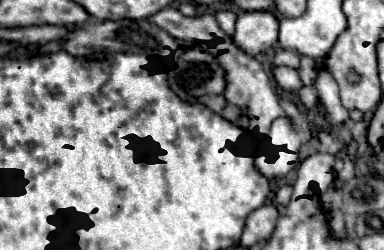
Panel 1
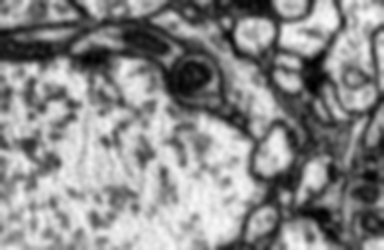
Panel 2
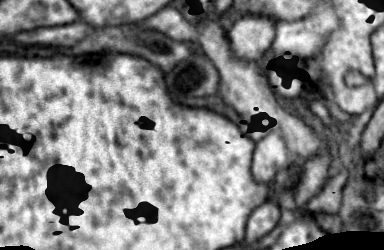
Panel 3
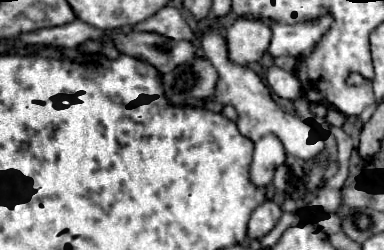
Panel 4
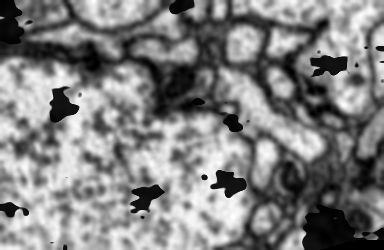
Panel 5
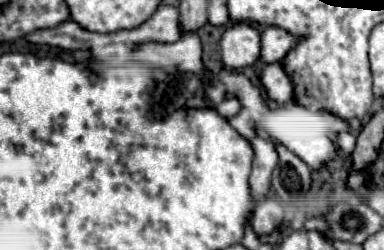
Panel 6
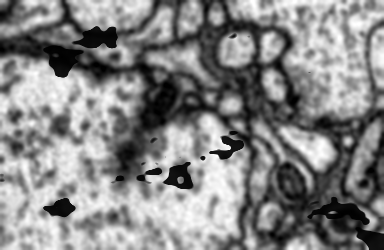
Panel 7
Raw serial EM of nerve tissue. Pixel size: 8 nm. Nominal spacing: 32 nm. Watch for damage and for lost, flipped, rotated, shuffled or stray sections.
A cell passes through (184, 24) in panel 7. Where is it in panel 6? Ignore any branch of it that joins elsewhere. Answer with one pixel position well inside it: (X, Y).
(193, 9)

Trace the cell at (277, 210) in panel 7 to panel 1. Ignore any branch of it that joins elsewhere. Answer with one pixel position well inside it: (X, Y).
(259, 228)

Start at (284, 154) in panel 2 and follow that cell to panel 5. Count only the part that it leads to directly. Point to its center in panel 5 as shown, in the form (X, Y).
(268, 153)

